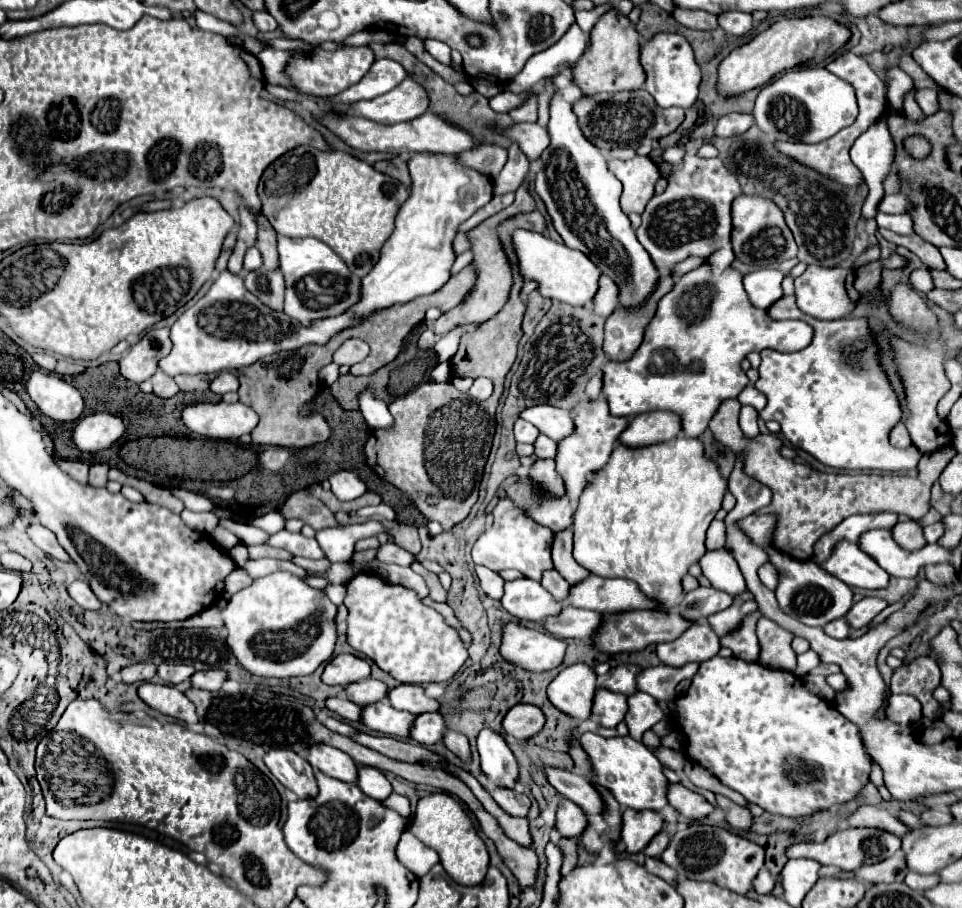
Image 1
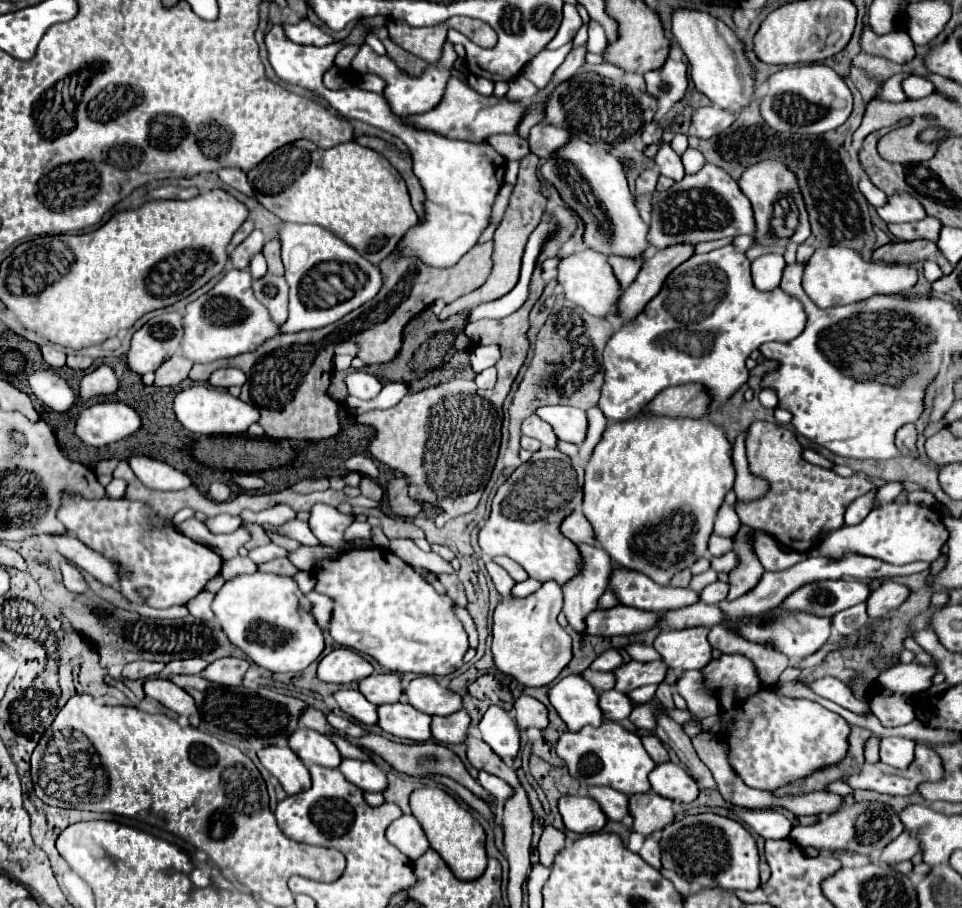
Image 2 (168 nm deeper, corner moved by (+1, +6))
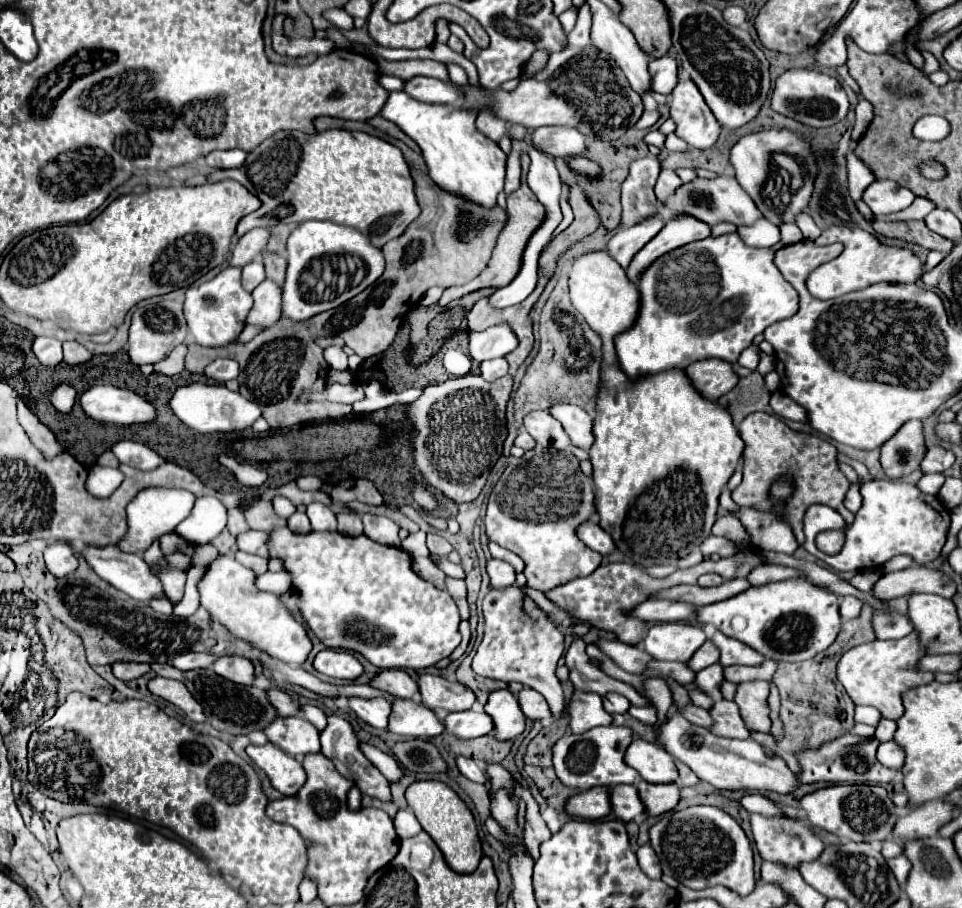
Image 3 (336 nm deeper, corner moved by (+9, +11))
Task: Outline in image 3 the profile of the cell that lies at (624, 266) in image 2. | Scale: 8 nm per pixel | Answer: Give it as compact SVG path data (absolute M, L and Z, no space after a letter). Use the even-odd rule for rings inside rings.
M652 215L628 229L622 229L616 233L608 243L608 253L626 269L632 261L632 257L664 227L662 215Z

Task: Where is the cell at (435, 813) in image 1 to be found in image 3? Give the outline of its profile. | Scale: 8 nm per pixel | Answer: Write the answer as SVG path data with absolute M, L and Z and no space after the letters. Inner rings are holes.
M414 781L406 789L406 801L420 821L422 829L434 839L438 849L442 851L446 863L456 873L472 873L482 857L482 847L478 839L478 829L474 815L466 807L466 803L442 781Z

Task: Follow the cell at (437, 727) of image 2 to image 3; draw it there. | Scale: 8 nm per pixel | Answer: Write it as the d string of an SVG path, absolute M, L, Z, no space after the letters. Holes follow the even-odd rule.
M480 707L480 711L468 709L468 711L460 711L460 713L448 713L448 715L444 717L444 727L446 727L448 733L452 733L452 735L456 735L456 737L474 739L474 737L492 733L492 731L494 731L494 721L490 721L490 715Z

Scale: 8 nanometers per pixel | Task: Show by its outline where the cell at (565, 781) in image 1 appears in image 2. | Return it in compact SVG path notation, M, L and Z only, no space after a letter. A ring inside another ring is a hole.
M588 786L588 796L596 800L608 820L622 820L628 816L628 796L602 786Z

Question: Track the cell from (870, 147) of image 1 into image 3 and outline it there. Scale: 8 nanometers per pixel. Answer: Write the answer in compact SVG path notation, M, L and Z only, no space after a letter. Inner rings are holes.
M922 50L920 52L921 52L921 55L924 57L924 65L921 69L921 72L924 75L928 76L930 73L940 69L939 62L931 53L925 50Z

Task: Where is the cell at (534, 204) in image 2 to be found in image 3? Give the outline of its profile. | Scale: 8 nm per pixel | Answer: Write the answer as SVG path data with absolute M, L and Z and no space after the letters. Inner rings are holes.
M522 155L522 185L520 185L518 191L514 191L514 193L510 193L510 195L506 197L506 203L508 203L508 207L506 207L506 211L508 211L508 223L506 223L504 231L502 231L500 237L498 237L498 243L496 243L496 249L494 249L494 253L492 253L490 263L488 263L486 269L484 269L478 277L474 277L470 283L458 285L458 287L448 287L448 289L444 291L444 295L442 295L442 299L438 301L438 305L448 305L450 301L460 299L460 297L464 297L466 293L472 293L472 291L482 289L482 287L504 287L504 285L508 285L508 283L518 275L518 269L520 269L520 265L522 265L522 253L524 253L524 249L526 249L526 243L528 243L528 239L532 237L534 229L538 229L538 225L544 221L544 215L546 215L544 205L534 197L534 193L532 193L530 187L526 185L528 165L530 165L530 157L528 157L528 155Z

